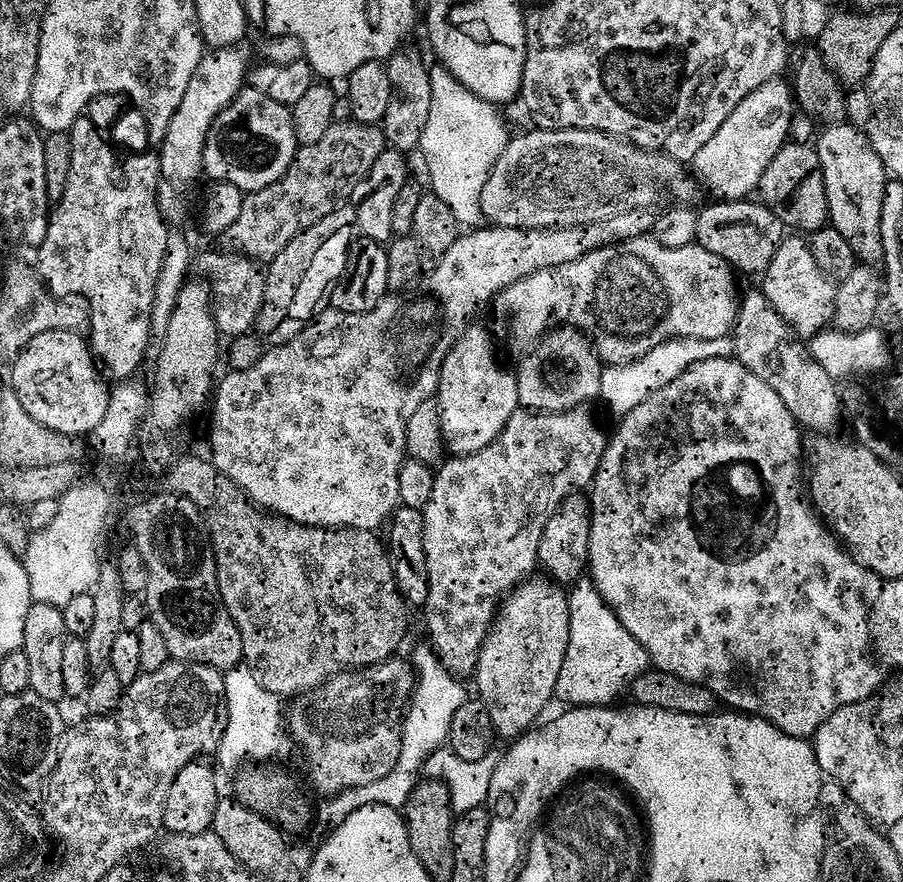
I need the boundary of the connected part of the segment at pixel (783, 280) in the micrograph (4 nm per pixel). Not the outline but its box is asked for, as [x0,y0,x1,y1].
[760,241,837,339]

